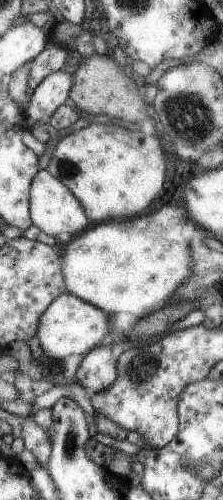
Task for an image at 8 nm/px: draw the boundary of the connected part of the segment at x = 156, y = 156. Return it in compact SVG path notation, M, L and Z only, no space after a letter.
M90 122L89 126L58 140L47 169L73 191L93 224L108 218L130 218L140 214L152 204L166 180L166 160L158 136L102 123Z

